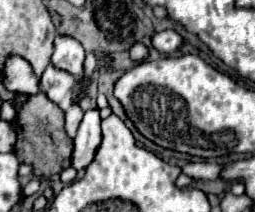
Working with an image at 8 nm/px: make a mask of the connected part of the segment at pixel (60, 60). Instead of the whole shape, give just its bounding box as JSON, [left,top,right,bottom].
[52,36,86,76]

